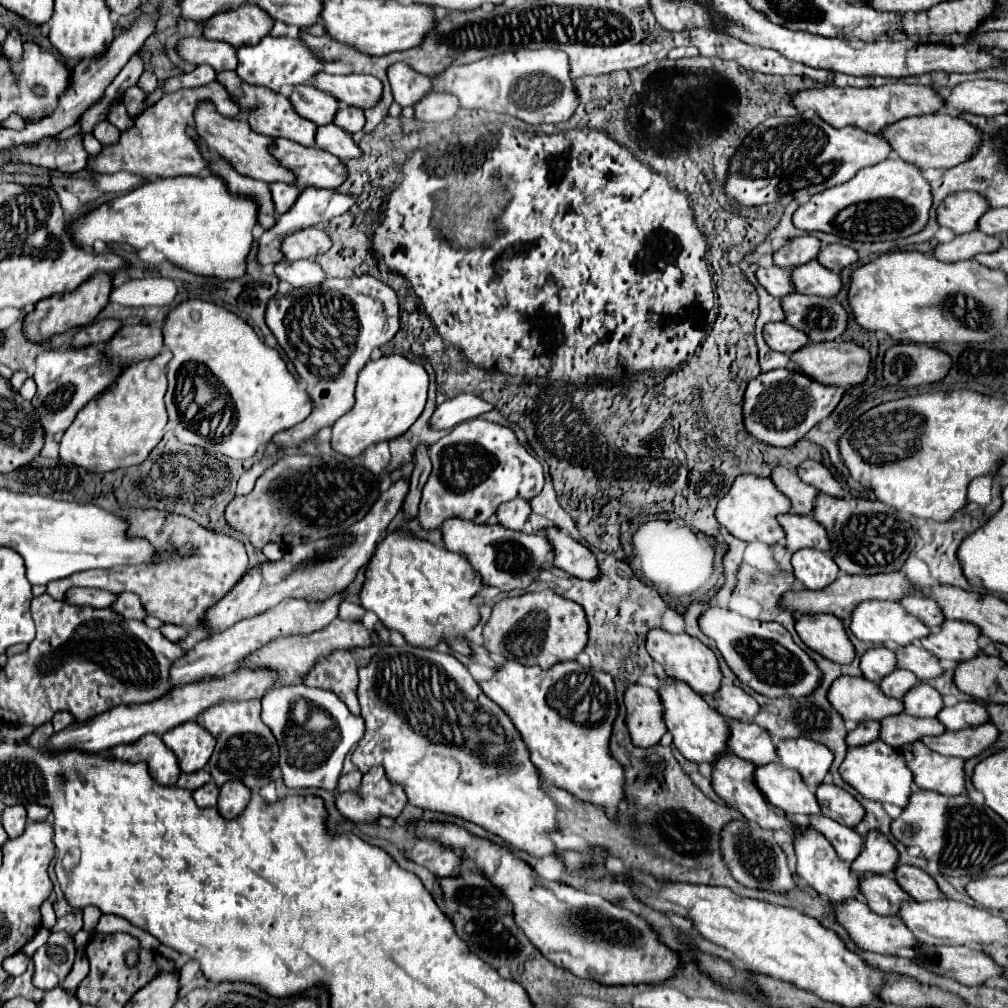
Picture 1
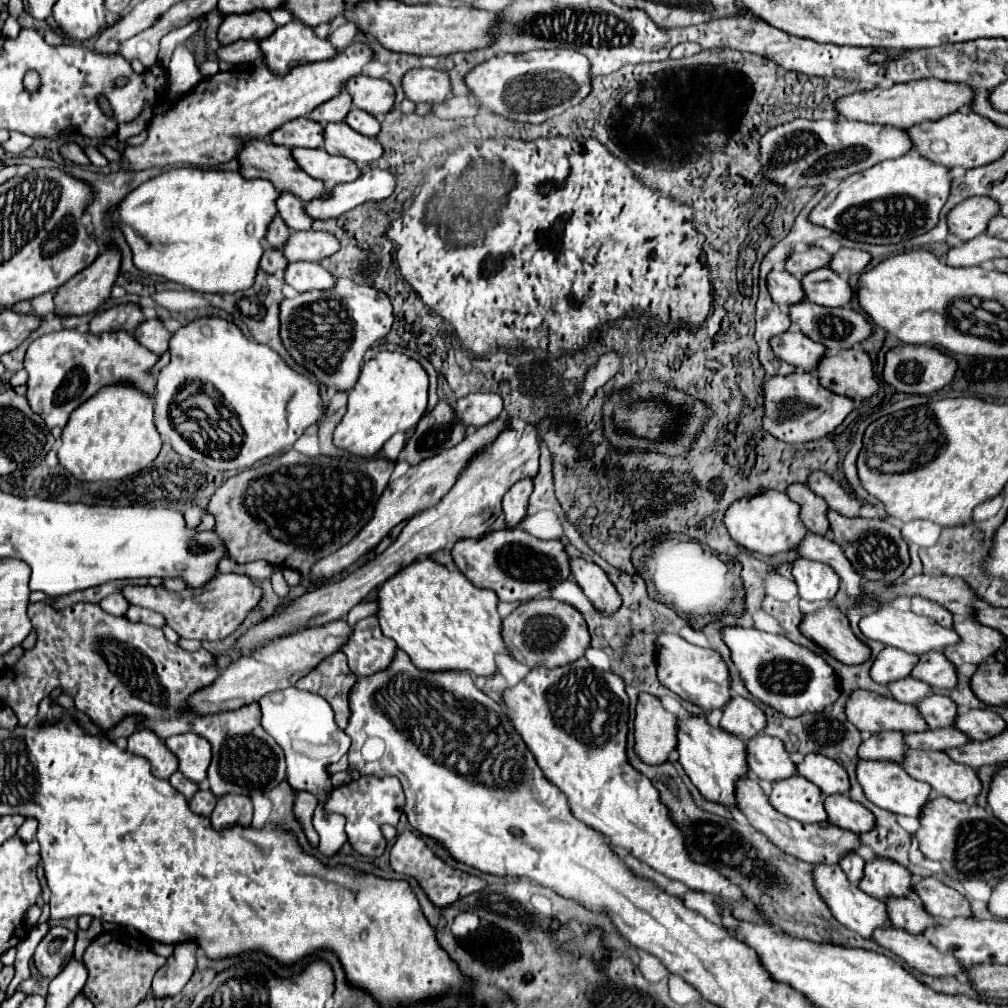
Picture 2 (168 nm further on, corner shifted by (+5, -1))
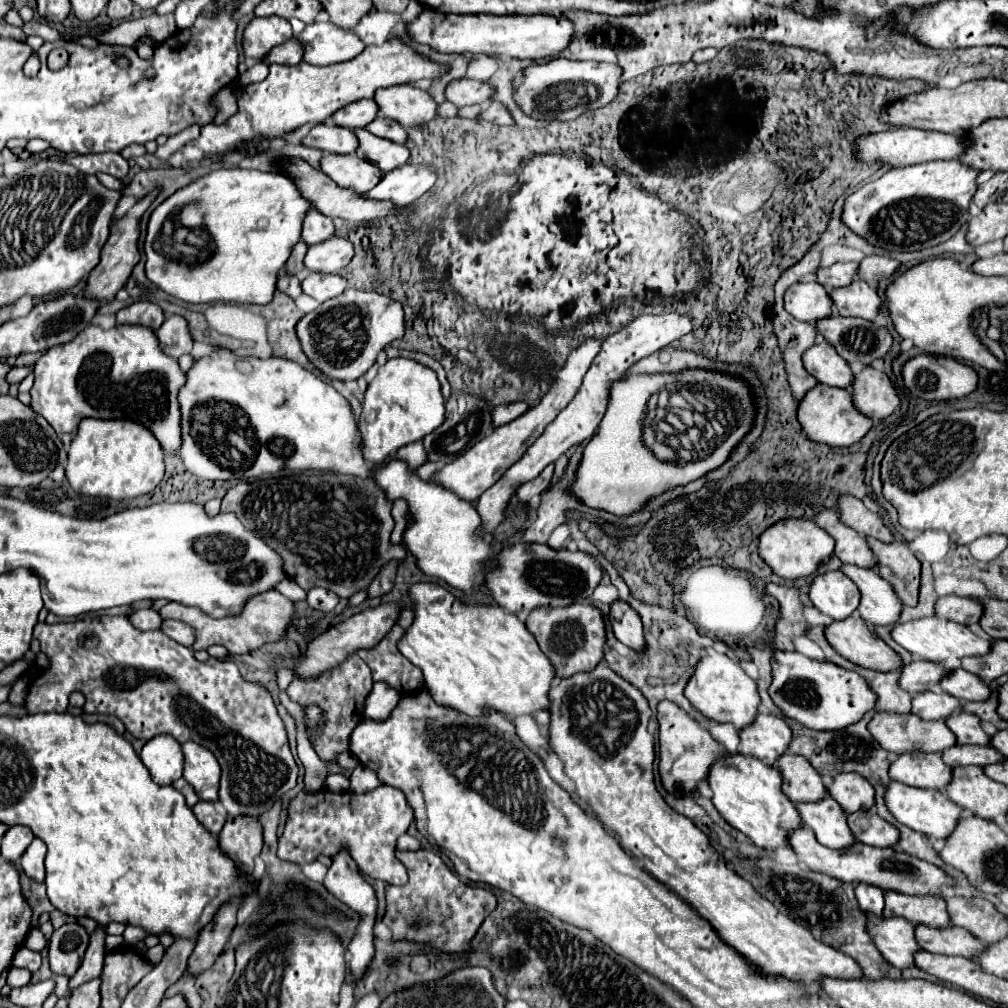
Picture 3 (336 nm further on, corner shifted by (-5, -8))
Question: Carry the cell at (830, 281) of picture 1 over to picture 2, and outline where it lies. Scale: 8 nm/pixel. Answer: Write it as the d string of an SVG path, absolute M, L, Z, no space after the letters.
M818 269L802 279L806 299L824 307L844 307L852 299L852 287L832 269Z

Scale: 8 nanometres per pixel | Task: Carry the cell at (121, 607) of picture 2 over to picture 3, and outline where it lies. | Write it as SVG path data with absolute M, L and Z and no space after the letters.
M134 610L128 614L128 620L138 630L158 630L162 622L156 610Z

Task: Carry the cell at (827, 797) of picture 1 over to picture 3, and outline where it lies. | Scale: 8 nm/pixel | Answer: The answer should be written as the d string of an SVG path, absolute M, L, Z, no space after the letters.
M868 810L868 828L862 830L856 826L856 820L858 820L858 814L852 814L848 816L848 826L852 828L852 834L856 836L858 842L864 842L868 846L878 846L878 848L888 848L888 846L894 846L900 832L888 824L886 820L882 820L876 812L870 812Z

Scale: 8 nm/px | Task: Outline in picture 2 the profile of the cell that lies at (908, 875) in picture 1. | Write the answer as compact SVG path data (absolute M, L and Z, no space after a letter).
M926 877L914 885L914 893L920 897L926 911L938 919L972 917L970 903L956 889L944 885L936 877Z

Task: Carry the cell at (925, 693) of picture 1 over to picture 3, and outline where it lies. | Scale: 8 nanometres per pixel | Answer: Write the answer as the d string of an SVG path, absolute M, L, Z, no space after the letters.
M960 710L956 716L948 716L944 722L954 732L958 744L988 744L990 740L988 734L980 728L980 718L976 714Z

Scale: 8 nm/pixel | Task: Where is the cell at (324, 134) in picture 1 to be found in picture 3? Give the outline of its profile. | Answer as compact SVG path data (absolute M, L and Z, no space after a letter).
M354 128L354 132L356 132L356 138L360 140L354 154L360 156L362 160L370 160L382 172L390 172L408 162L410 152L406 146L384 140L384 138L376 138L374 134L366 132L364 128Z

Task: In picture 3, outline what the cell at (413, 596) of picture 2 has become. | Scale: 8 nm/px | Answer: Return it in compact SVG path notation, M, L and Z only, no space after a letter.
M436 582L412 584L408 598L412 602L414 622L400 638L398 650L424 672L426 686L438 704L452 706L470 716L478 716L486 708L494 708L508 716L532 714L534 710L548 708L548 690L554 678L554 668L516 614L498 604L466 604Z

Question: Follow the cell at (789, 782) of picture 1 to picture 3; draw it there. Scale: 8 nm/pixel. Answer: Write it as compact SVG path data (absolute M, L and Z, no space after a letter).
M826 796L814 804L796 804L800 820L816 832L820 844L828 848L848 848L854 842L854 836L846 824L846 812Z

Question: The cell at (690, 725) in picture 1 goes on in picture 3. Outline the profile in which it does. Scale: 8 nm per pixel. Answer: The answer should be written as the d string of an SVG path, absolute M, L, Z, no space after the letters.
M726 754L724 758L716 760L708 774L708 784L714 792L712 802L720 816L734 826L736 830L744 832L756 846L766 850L774 850L776 846L786 846L786 834L792 828L800 826L800 816L794 804L782 792L782 778L774 766L760 764L754 756L744 754Z

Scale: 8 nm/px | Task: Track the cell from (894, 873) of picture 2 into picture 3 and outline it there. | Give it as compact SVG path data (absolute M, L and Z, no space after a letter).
M884 892L884 916L902 916L910 922L922 922L932 928L948 926L946 902L936 896L902 896L900 892Z

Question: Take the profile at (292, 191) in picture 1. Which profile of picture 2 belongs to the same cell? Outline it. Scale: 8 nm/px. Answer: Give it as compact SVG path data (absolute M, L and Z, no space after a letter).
M282 193L282 197L278 199L278 215L294 231L308 231L314 223L314 219L306 213L304 203L290 193Z

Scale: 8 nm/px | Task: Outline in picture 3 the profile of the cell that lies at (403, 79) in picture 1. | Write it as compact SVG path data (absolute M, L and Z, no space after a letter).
M456 78L452 80L444 96L454 106L472 106L472 104L484 104L492 96L492 88L480 80L468 80L468 78Z

